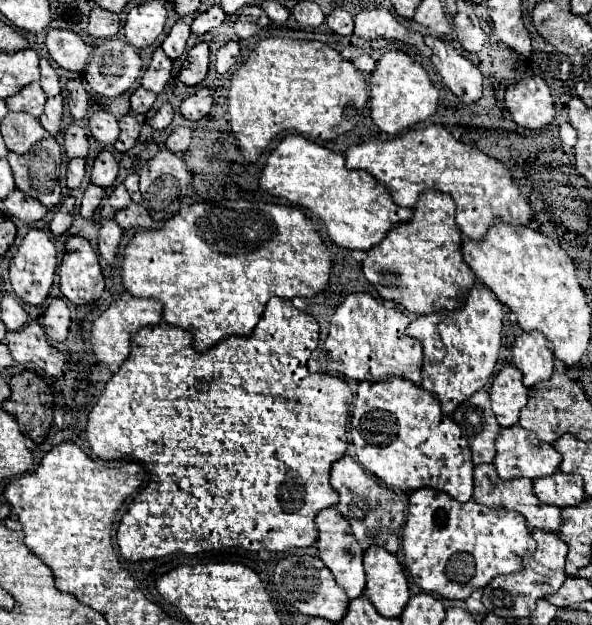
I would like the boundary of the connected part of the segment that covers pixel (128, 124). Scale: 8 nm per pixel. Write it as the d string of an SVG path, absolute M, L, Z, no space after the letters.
M129 113L129 115L123 115L121 121L119 121L119 125L121 125L121 135L119 135L119 139L117 139L117 143L115 143L113 147L115 147L117 151L125 153L125 151L129 151L129 149L133 147L133 143L137 141L141 127L139 127L137 119L135 119L131 113Z

